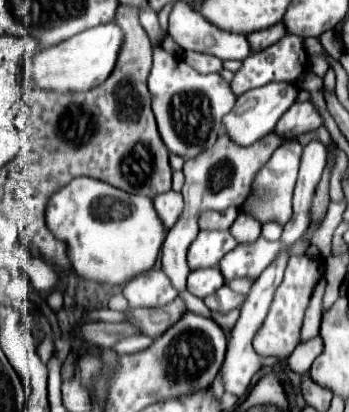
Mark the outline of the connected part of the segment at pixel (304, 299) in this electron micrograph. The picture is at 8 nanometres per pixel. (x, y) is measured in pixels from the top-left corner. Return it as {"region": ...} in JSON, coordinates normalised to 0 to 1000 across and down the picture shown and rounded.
{"region":[[[868,617],[868,621],[828,626],[811,684],[799,689],[799,699],[782,714],[771,762],[725,820],[725,845],[736,859],[822,869],[845,850],[845,840],[862,825],[862,791],[868,791],[874,752],[880,752],[891,714],[897,714],[908,684],[926,675],[926,665],[931,665],[931,631],[920,621],[891,626],[891,621]]]}

